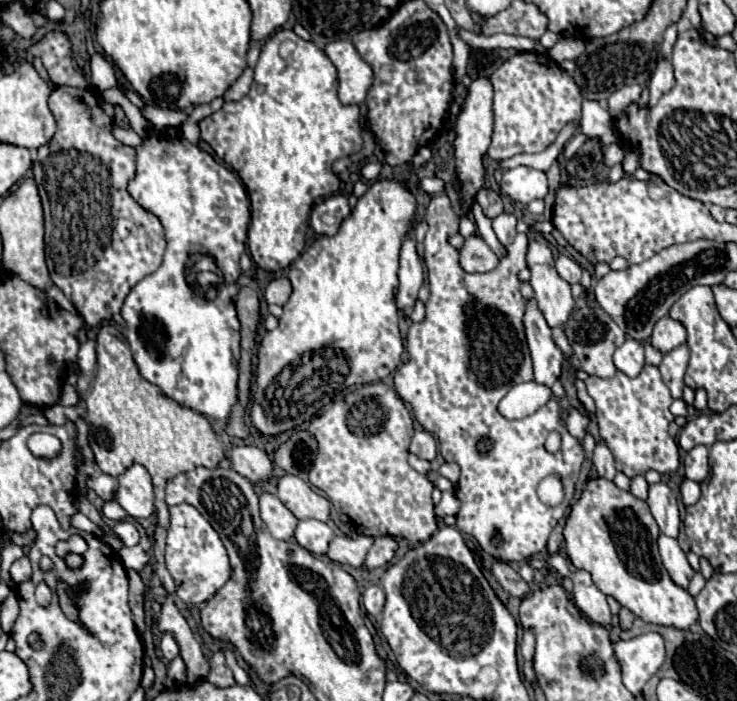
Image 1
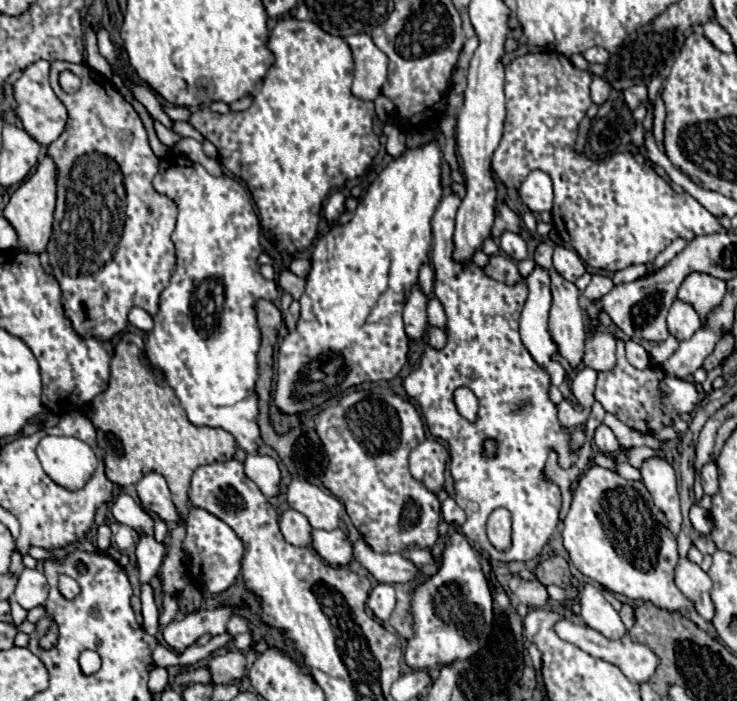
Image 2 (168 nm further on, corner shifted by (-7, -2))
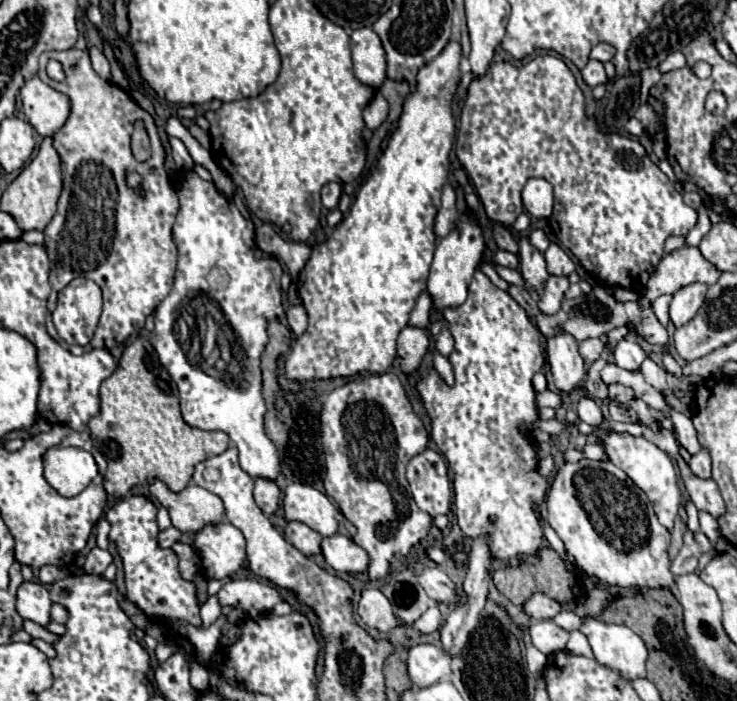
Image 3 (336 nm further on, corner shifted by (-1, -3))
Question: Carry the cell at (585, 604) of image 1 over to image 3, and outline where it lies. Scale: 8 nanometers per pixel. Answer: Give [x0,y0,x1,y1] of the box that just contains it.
[580,617,648,681]

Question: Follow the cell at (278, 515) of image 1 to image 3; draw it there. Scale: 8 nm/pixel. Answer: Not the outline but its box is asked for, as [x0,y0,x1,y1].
[284,521,322,555]

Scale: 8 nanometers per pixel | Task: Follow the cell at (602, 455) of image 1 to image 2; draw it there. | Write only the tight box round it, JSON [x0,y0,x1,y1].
[594,424,620,456]

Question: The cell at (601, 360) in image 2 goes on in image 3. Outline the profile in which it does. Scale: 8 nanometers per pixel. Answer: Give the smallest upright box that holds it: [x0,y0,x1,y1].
[578,339,604,365]

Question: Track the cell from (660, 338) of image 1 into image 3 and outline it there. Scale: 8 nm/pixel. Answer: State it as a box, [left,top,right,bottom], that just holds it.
[670,285,708,327]

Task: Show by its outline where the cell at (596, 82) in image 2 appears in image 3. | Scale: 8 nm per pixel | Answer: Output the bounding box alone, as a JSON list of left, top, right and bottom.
[582,59,608,87]

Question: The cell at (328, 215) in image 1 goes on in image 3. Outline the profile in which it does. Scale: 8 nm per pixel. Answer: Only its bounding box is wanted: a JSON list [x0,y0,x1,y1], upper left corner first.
[320,183,342,211]

